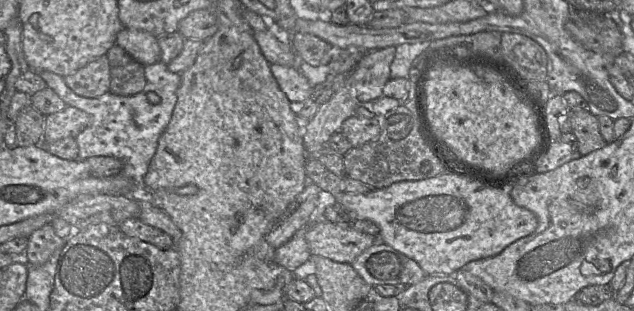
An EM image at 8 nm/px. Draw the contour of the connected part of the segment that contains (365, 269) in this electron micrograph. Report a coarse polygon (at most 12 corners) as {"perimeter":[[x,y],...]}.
{"perimeter":[[382,241],[351,265],[370,286],[413,285],[427,276]]}

